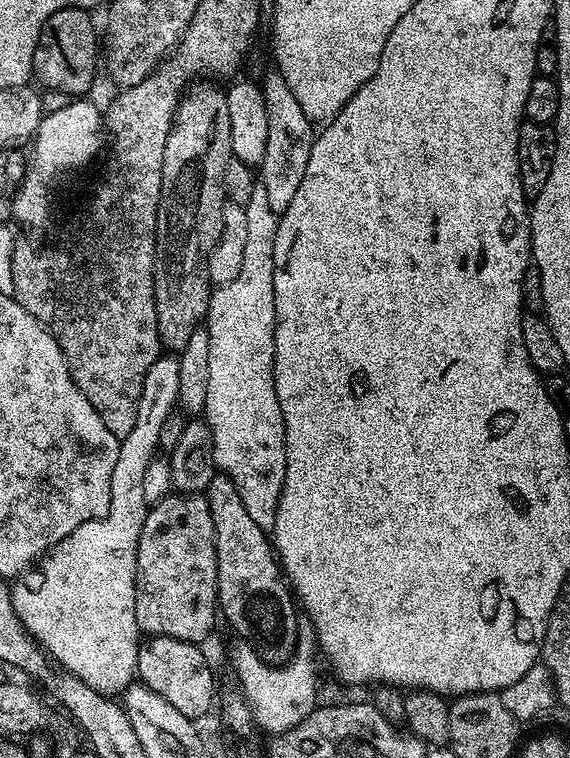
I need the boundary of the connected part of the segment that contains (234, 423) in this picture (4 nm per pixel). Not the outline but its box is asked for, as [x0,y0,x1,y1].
[202,216,286,530]

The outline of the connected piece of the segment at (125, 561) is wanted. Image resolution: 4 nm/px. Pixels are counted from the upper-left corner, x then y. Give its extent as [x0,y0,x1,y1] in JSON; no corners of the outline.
[12,354,179,694]

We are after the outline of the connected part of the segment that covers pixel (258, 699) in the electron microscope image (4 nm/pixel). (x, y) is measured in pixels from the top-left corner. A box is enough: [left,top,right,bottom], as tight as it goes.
[228,643,318,737]

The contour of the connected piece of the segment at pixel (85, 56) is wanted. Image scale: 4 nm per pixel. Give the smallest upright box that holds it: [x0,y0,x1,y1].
[32,8,98,98]

